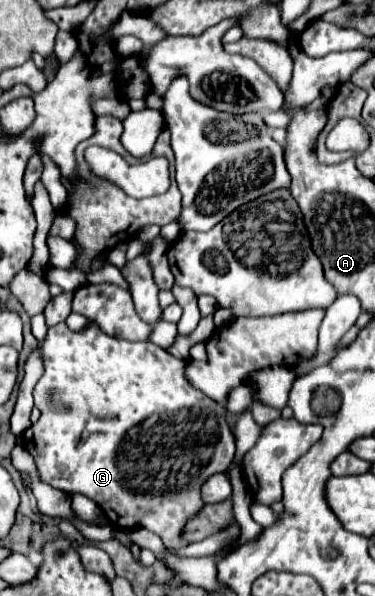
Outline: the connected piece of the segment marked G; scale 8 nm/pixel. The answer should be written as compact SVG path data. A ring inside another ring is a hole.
M88 321L88 327L84 327L82 331L70 331L66 327L66 323L54 325L48 329L48 335L40 343L40 347L44 351L44 363L46 363L46 371L34 387L34 405L40 409L40 419L22 433L22 445L34 457L40 481L48 483L64 493L70 493L70 495L80 493L80 495L90 497L104 511L108 523L118 531L144 527L148 531L156 533L164 541L164 545L170 549L186 547L188 541L182 539L182 531L184 531L186 521L190 521L190 517L194 513L198 513L198 509L202 509L202 505L204 505L204 501L200 497L200 489L202 489L204 481L214 473L224 473L230 467L234 453L236 453L234 435L226 421L226 409L222 405L218 405L216 401L212 401L210 397L206 397L200 389L194 389L190 385L190 381L186 381L186 377L184 377L186 361L176 359L166 349L162 349L150 341L130 343L130 341L110 337L110 335L102 333L102 329L98 329L98 325L94 325L92 321Z

